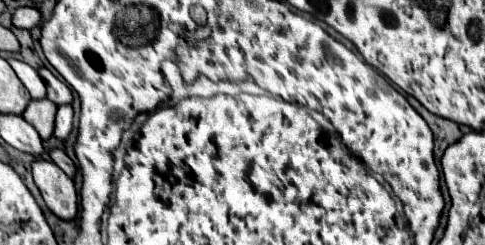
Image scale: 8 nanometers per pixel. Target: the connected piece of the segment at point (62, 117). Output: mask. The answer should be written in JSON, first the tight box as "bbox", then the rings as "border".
{"bbox":[54,104,72,140],"border":[[[64,104],[64,106],[58,106],[58,114],[56,114],[56,124],[54,124],[54,136],[60,138],[60,140],[66,140],[70,130],[72,130],[72,106],[70,104]]]}

